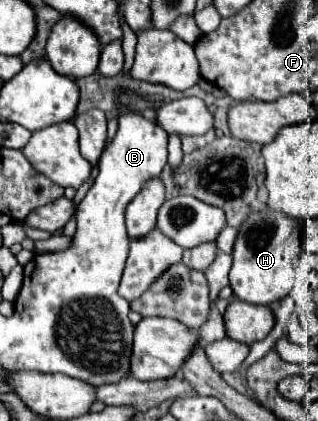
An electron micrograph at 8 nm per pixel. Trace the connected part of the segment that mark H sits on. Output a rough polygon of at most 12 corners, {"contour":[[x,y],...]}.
{"contour":[[249,213],[233,245],[235,297],[269,305],[293,287],[301,223]]}

